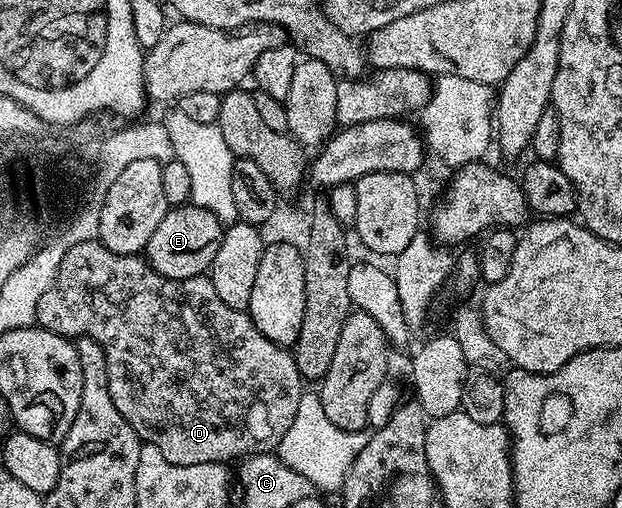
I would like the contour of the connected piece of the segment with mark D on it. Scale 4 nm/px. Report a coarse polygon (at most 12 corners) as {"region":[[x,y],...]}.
{"region":[[99,240],[35,325],[106,352],[110,397],[172,466],[276,452],[291,349]]}

